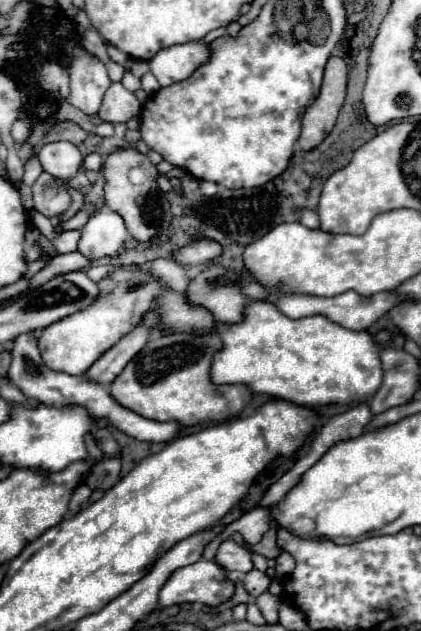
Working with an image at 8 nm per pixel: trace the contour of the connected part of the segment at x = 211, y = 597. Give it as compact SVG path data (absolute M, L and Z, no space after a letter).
M200 559L194 565L176 569L166 585L160 589L160 605L202 603L218 607L234 595L234 581L226 577L226 571L216 561Z

